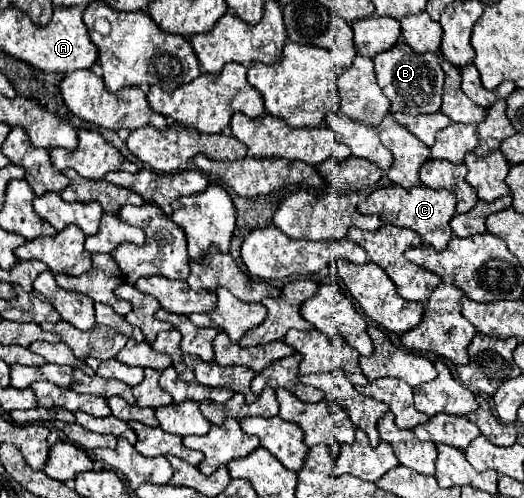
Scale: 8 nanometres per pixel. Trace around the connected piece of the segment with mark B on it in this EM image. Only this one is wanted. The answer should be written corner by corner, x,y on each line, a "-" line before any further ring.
396,42
386,52
374,56
376,64
376,80
382,88
384,96
390,100
390,110
404,112
404,114
432,114
440,110
442,104
442,86
444,86
444,72
438,62
438,54
416,54
404,42

